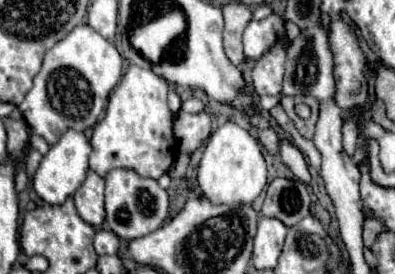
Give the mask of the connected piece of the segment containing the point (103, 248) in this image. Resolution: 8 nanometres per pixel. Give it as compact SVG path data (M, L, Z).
M97 230L97 234L95 234L95 252L99 254L99 256L103 256L103 254L117 254L119 252L119 238L111 232L111 230Z

